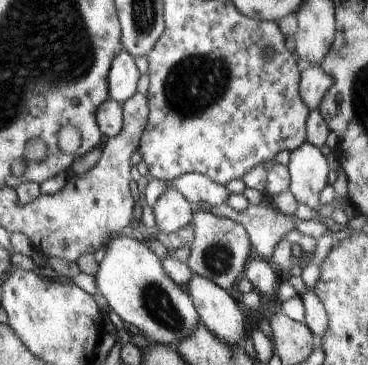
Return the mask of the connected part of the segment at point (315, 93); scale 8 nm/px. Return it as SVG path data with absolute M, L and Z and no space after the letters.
M304 59L297 61L297 67L301 74L299 93L302 102L304 102L311 111L316 111L324 95L328 92L332 80L328 75L323 73L319 65L311 65Z

